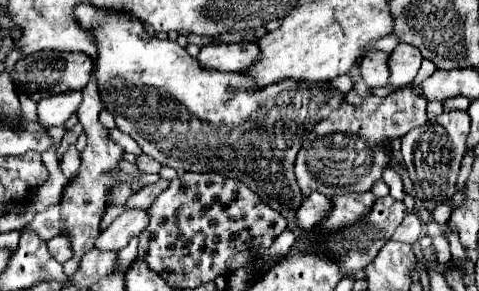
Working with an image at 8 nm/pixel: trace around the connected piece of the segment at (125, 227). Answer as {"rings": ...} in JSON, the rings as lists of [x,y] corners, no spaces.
{"rings":[[[142,207],[126,209],[108,229],[104,229],[98,235],[96,247],[98,249],[112,249],[112,251],[126,247],[132,237],[138,237],[146,229],[148,219],[150,219],[148,209],[142,209]]]}

